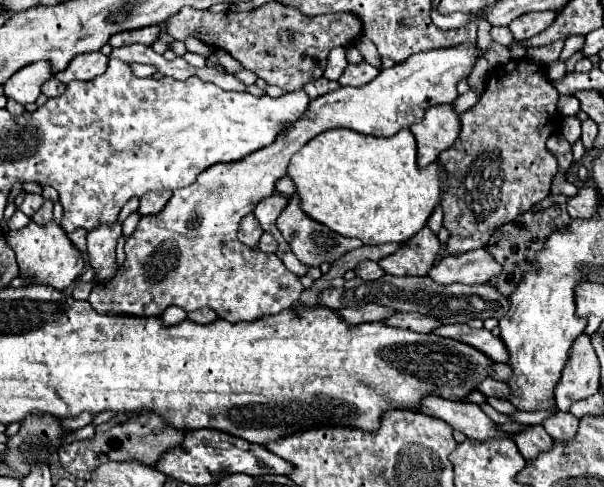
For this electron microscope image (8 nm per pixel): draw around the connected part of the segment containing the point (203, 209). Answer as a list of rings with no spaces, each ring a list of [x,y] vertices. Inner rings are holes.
[[[460,44],[452,48],[442,50],[428,50],[418,52],[414,58],[408,58],[402,64],[396,64],[394,68],[380,70],[380,74],[368,82],[362,88],[338,88],[330,94],[318,96],[316,100],[310,100],[310,106],[306,114],[294,122],[288,130],[280,132],[276,140],[256,150],[254,154],[248,154],[246,158],[238,162],[228,164],[214,164],[208,170],[204,170],[198,180],[186,188],[178,188],[172,192],[172,198],[164,206],[164,210],[156,216],[140,218],[138,228],[132,236],[126,238],[124,246],[125,262],[122,270],[110,280],[110,284],[98,284],[93,286],[88,302],[98,314],[112,314],[112,316],[136,316],[136,318],[152,318],[160,316],[168,306],[178,306],[186,312],[200,310],[200,308],[212,308],[222,320],[228,322],[254,322],[268,314],[278,314],[282,310],[288,310],[298,302],[304,286],[300,284],[300,278],[286,270],[282,260],[276,254],[266,254],[258,248],[250,248],[238,240],[240,220],[250,214],[256,204],[274,194],[274,182],[282,176],[286,176],[286,166],[306,142],[310,142],[314,136],[330,130],[330,128],[350,128],[354,132],[362,132],[368,136],[392,136],[402,128],[410,128],[416,122],[422,122],[424,112],[436,104],[450,104],[456,100],[456,84],[464,80],[478,58],[478,46],[474,44]]]

